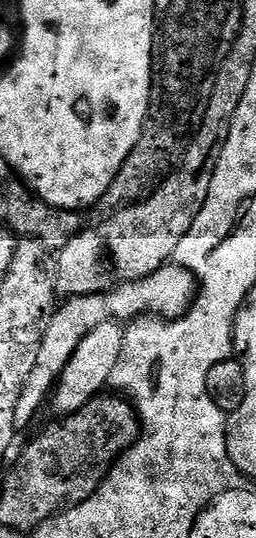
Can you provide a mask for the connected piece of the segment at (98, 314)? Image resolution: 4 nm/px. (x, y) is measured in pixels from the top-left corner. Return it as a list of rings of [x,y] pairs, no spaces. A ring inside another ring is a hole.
[[[173,262],[165,268],[156,270],[143,280],[133,280],[111,288],[109,292],[94,292],[91,296],[69,297],[55,311],[52,322],[48,322],[48,330],[42,339],[40,354],[36,354],[36,366],[32,366],[32,374],[24,382],[24,390],[20,390],[20,402],[16,402],[16,429],[24,430],[38,416],[42,403],[51,399],[58,383],[58,377],[68,366],[76,346],[84,342],[84,338],[96,326],[104,326],[111,322],[133,322],[140,316],[157,316],[164,320],[177,320],[188,311],[194,303],[198,291],[195,276]]]

